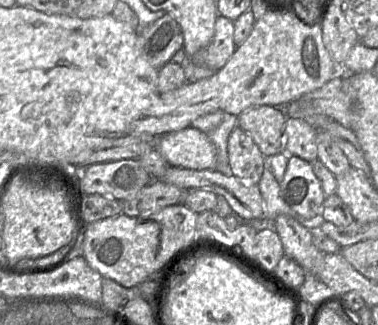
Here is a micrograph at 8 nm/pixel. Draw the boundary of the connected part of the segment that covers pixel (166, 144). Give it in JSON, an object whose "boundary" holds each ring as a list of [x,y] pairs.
{"boundary":[[[192,126],[156,138],[154,148],[170,166],[192,170],[216,168],[216,150],[209,136]]]}

